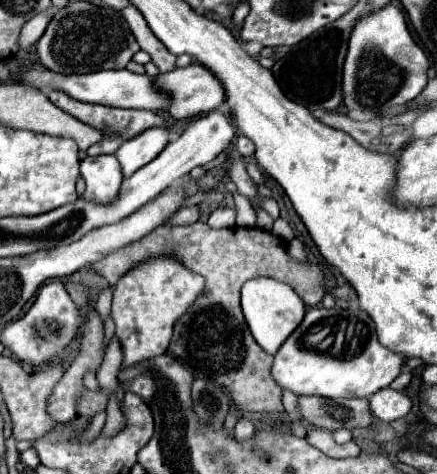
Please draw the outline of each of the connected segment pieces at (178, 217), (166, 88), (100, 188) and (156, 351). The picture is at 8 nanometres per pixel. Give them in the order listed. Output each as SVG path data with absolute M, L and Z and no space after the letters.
M184 207L184 209L176 211L176 213L170 217L168 225L188 225L188 223L194 223L194 221L198 221L198 219L200 219L198 207Z
M192 63L184 69L174 69L170 73L160 73L154 77L154 85L160 87L160 91L168 97L166 111L174 119L188 119L188 117L194 117L200 113L208 113L224 103L222 85L216 81L216 77L210 71L206 71L206 67L202 67L198 63Z
M98 155L82 159L80 175L86 181L84 199L92 199L96 203L110 203L118 195L122 171L114 155Z
M160 255L146 259L140 267L132 267L120 277L114 287L112 317L116 323L116 335L124 349L124 363L132 365L144 359L162 355L168 349L174 323L192 307L192 303L202 295L206 279L198 273L186 269L174 255Z

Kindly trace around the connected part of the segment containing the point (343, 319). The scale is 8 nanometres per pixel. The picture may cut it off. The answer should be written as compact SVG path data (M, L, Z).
M312 307L274 355L272 377L282 389L288 389L298 397L314 395L326 399L368 399L396 379L402 363L404 357L378 343L376 329L368 313L358 307Z

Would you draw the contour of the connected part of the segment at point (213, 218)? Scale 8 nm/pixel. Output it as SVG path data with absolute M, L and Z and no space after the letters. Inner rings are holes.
M218 207L210 217L208 225L214 229L224 229L224 227L234 227L236 225L236 211L230 207Z

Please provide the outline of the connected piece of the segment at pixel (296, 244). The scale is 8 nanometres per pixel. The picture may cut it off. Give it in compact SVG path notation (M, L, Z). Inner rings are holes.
M295 238L291 240L287 245L287 249L290 256L296 259L296 261L306 260L305 247L299 239Z

